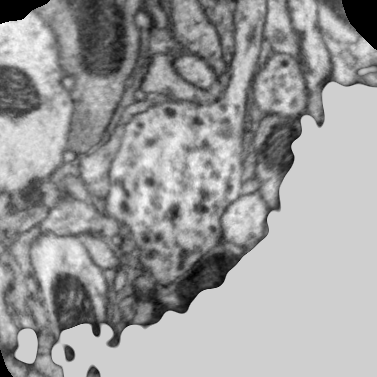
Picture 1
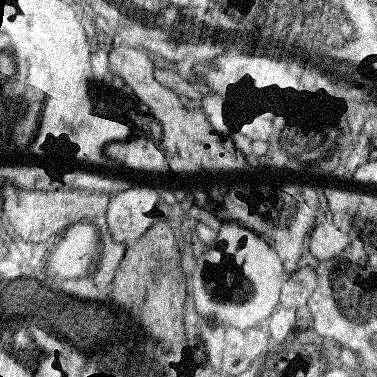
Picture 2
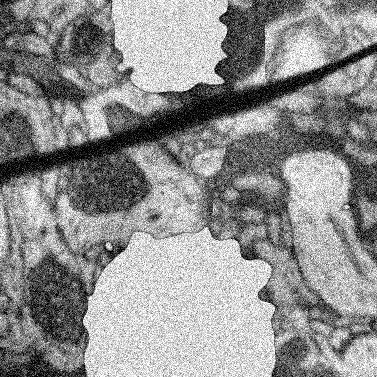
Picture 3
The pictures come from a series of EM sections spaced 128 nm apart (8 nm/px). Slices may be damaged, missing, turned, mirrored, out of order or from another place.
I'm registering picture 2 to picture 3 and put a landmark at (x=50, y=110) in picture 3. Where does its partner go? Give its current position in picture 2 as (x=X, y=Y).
(x=314, y=310)

